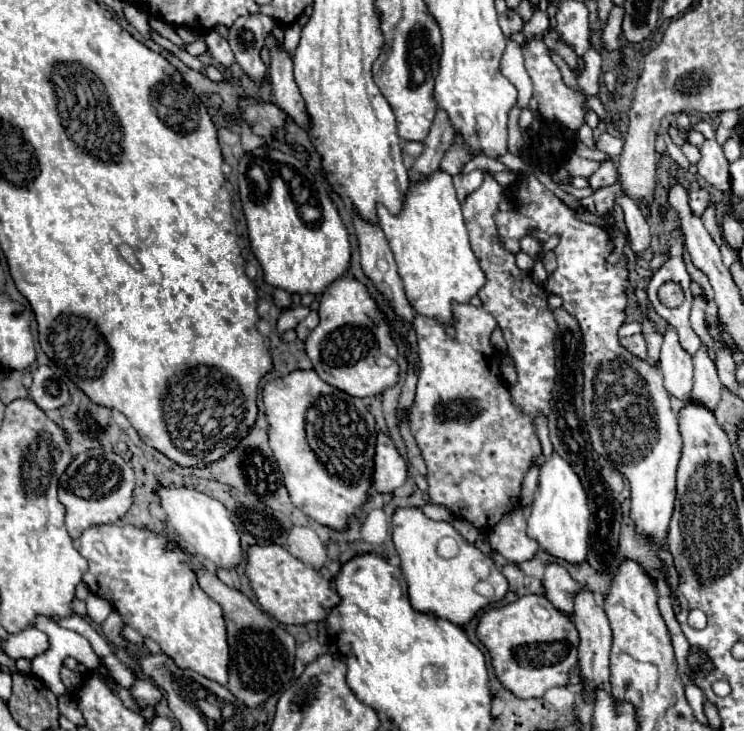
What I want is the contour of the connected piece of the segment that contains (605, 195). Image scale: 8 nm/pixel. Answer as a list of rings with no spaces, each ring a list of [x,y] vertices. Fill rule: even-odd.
[[[615,183],[611,187],[603,187],[603,189],[597,189],[591,197],[585,197],[581,199],[581,207],[585,207],[589,213],[595,213],[595,215],[603,215],[607,213],[611,207],[613,207],[613,201],[617,197],[617,193],[621,193],[621,185]]]

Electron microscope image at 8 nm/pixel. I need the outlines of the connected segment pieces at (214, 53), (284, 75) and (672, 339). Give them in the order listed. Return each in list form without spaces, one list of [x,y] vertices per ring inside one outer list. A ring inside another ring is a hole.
[[[213,29],[207,31],[207,33],[203,35],[203,39],[205,39],[205,43],[207,43],[207,49],[209,49],[211,57],[213,57],[219,65],[229,67],[229,65],[235,63],[235,57],[233,57],[233,51],[231,51],[227,39],[223,39],[217,31],[213,31]]]
[[[273,33],[267,35],[265,47],[269,49],[271,55],[271,65],[269,65],[269,75],[273,83],[273,97],[275,103],[303,129],[309,127],[309,117],[305,113],[305,103],[303,97],[295,85],[293,79],[293,61],[291,55],[283,49],[283,45],[277,41]]]
[[[673,327],[665,333],[659,371],[663,373],[665,389],[671,397],[689,397],[693,387],[693,357],[679,345]]]

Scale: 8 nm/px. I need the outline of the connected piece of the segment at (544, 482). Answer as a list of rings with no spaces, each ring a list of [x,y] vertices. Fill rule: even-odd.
[[[557,453],[539,467],[539,487],[533,499],[533,511],[527,519],[527,533],[539,547],[561,561],[581,565],[586,560],[589,545],[589,507],[585,489],[571,465]]]

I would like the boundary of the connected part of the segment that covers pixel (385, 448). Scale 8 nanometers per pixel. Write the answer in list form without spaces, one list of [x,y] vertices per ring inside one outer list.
[[[385,433],[377,435],[375,467],[373,467],[373,489],[379,493],[391,493],[407,481],[407,465],[397,453],[395,445]]]

